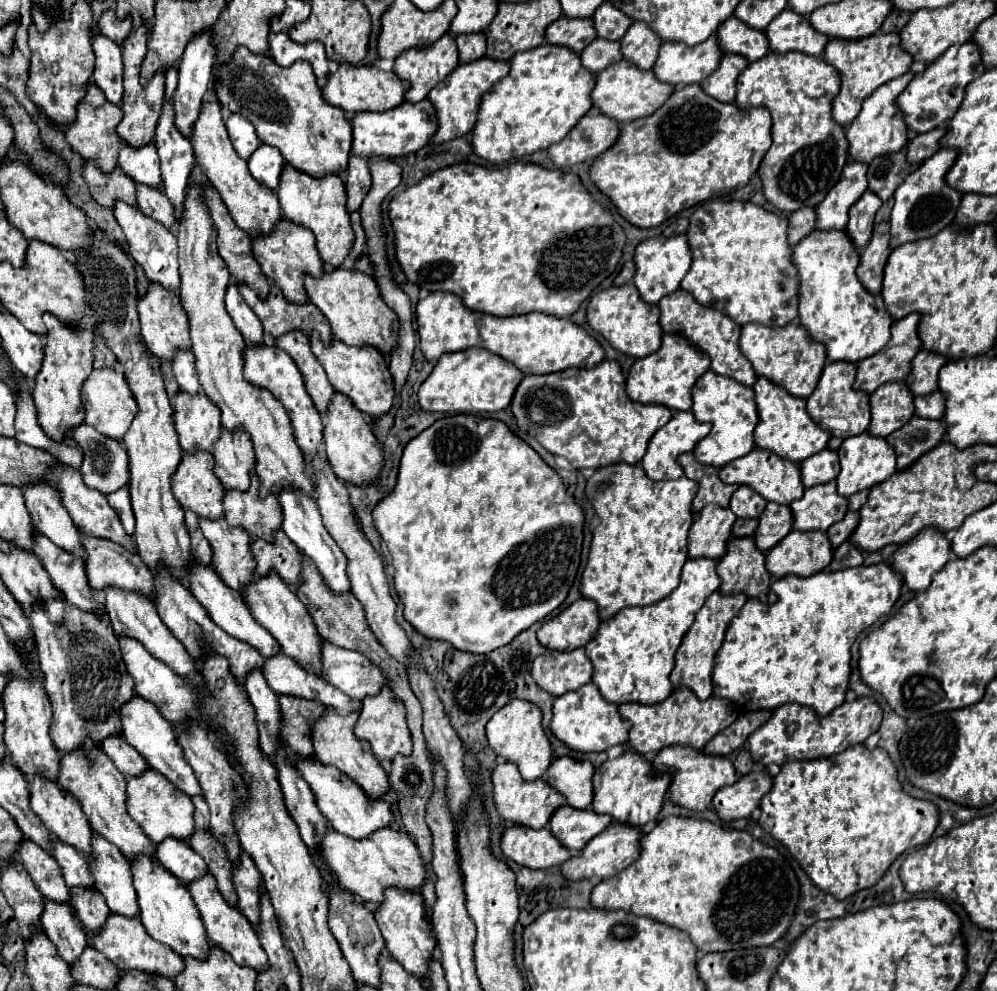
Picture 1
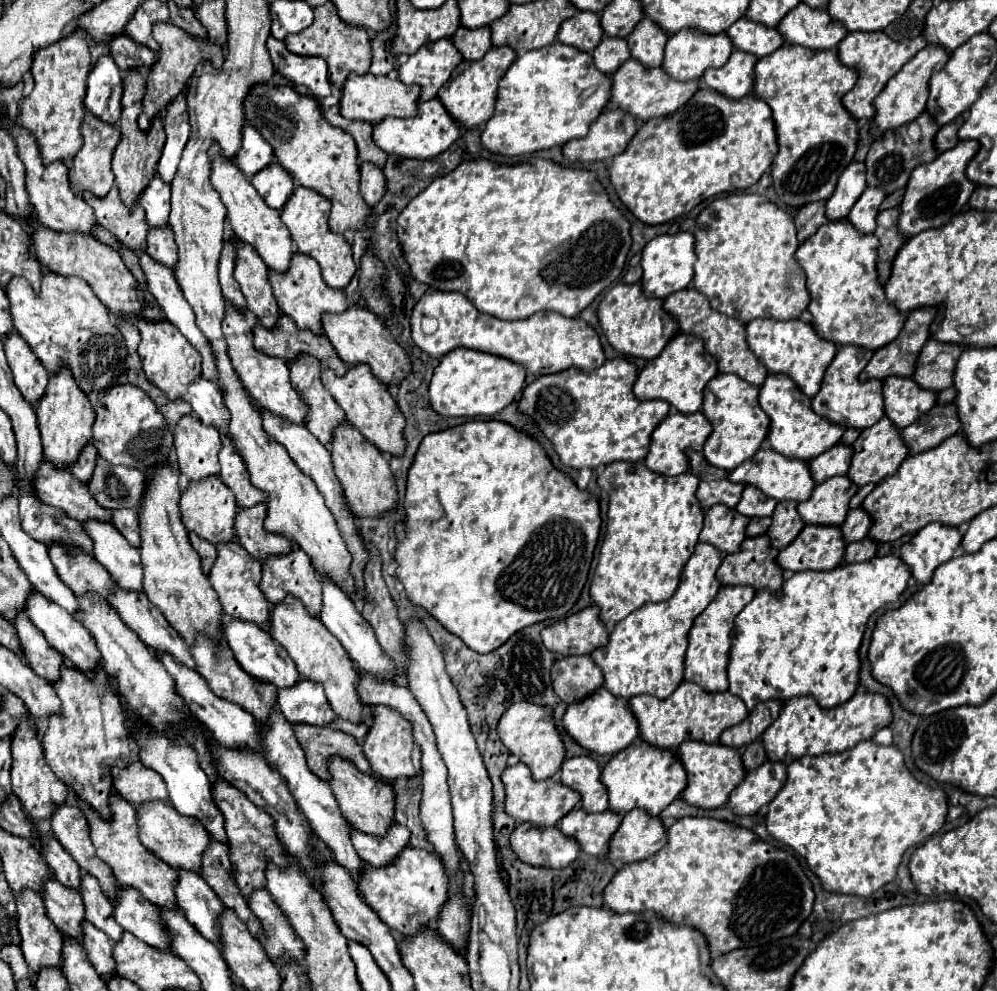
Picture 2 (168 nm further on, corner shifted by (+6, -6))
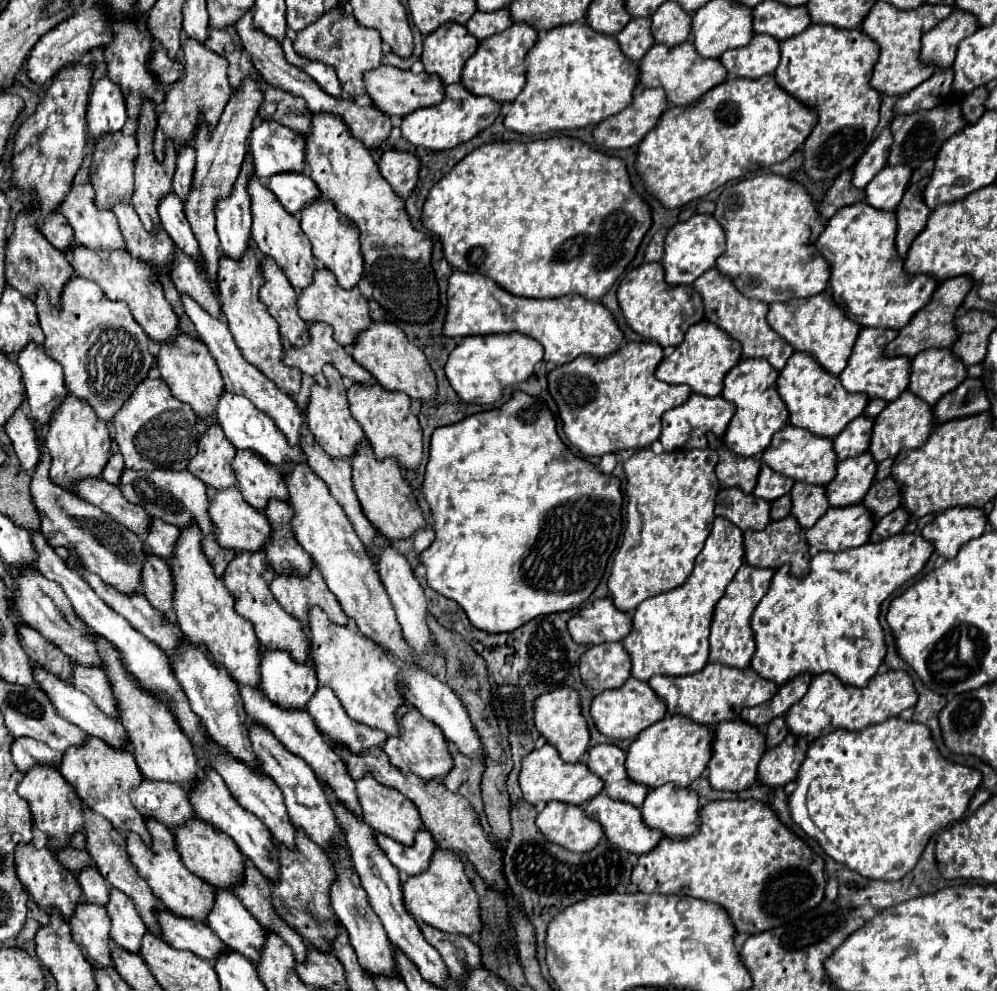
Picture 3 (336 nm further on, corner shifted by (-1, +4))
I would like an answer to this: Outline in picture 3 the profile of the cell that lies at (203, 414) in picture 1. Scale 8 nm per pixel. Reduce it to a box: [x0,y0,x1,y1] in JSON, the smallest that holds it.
[188,426,236,490]

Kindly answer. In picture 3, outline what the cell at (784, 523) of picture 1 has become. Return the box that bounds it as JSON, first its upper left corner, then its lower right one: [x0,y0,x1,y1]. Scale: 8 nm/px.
[792,482,830,530]

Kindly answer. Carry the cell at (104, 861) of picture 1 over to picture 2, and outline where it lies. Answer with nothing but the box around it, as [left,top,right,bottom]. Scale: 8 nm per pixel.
[111,886,169,950]

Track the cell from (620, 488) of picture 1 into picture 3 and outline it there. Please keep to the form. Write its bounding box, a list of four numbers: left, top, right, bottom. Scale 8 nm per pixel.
[608,448,720,614]

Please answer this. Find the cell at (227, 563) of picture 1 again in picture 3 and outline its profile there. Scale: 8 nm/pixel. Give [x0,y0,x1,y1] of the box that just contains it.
[222,552,312,664]

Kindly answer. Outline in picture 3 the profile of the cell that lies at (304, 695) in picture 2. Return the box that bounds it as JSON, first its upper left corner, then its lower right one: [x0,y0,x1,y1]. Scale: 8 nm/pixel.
[308,686,388,754]

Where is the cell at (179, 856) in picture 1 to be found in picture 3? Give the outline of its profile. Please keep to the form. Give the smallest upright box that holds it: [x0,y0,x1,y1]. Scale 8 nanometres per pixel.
[208,890,268,964]

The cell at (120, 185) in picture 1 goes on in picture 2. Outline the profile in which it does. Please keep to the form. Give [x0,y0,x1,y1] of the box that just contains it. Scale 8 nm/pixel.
[83,186,147,250]

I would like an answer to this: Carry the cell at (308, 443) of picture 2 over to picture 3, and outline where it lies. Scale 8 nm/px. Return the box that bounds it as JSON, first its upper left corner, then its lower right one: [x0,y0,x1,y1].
[182,294,304,446]

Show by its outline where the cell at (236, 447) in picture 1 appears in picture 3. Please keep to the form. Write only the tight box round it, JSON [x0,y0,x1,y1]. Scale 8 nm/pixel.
[232,450,288,512]

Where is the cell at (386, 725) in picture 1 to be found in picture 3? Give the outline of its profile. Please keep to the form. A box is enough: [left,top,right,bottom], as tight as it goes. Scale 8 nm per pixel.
[384,706,452,780]

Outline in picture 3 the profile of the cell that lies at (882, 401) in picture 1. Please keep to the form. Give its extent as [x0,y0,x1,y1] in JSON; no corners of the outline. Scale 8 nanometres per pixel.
[908,348,966,406]

